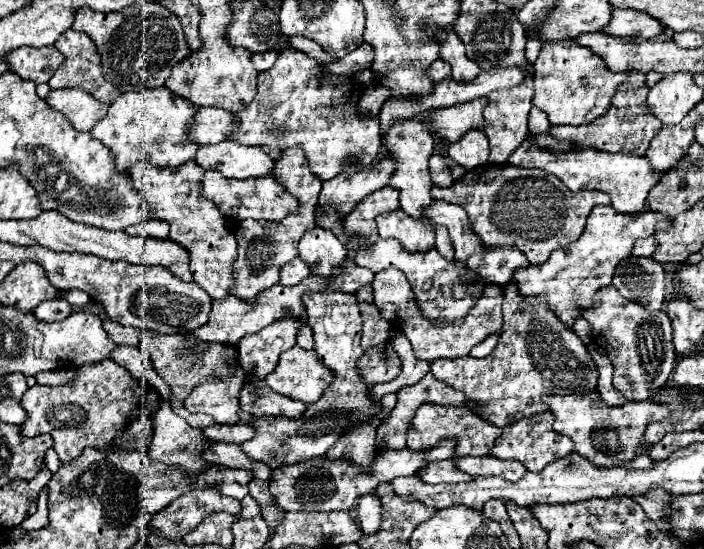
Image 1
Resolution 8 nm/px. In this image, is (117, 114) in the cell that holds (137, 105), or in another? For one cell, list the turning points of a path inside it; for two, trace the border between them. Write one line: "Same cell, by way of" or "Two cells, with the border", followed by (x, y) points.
Same cell, by way of (127, 111)

